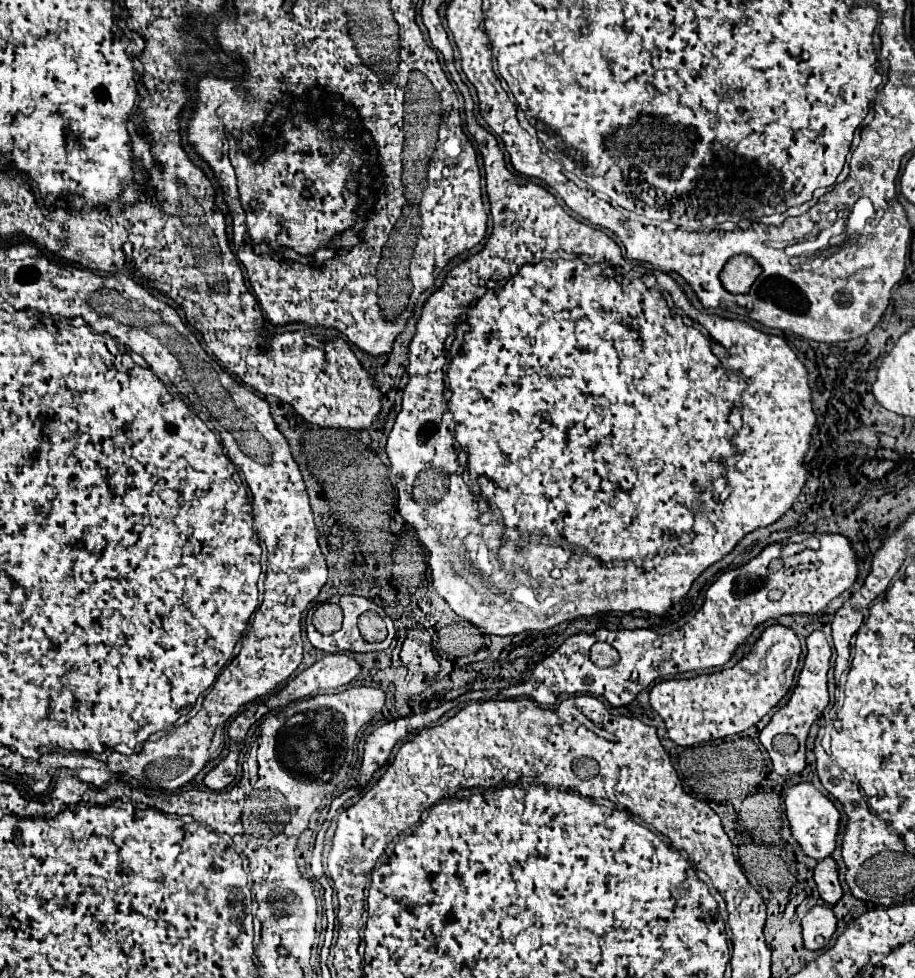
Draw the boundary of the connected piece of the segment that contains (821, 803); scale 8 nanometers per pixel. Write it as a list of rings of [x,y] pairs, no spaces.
[[[800,782],[786,792],[784,808],[786,808],[788,822],[790,822],[790,830],[794,838],[800,842],[804,854],[816,860],[832,856],[836,848],[836,836],[840,830],[840,812],[834,806],[834,802],[826,798],[820,790],[816,790],[810,782]]]

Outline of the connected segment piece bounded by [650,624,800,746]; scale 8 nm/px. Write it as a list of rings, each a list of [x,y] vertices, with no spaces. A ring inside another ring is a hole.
[[[782,624],[768,626],[750,652],[734,666],[713,674],[698,674],[686,680],[664,680],[650,690],[650,704],[662,716],[668,736],[678,746],[732,736],[754,726],[790,690],[800,658],[796,632]]]

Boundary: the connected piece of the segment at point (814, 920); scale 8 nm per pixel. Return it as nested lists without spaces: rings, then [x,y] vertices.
[[[814,906],[808,910],[808,914],[802,918],[802,936],[804,936],[804,946],[808,950],[818,950],[822,948],[816,938],[822,936],[826,942],[832,938],[836,930],[836,916],[830,910],[830,906]]]

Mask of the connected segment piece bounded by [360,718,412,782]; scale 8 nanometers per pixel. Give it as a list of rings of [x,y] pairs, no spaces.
[[[398,718],[398,720],[392,720],[380,728],[376,728],[366,744],[364,744],[364,760],[362,760],[362,766],[360,766],[360,774],[362,778],[368,782],[376,770],[380,770],[390,752],[392,752],[392,746],[400,740],[404,740],[408,734],[412,734],[412,726],[408,726],[408,720],[406,718]]]

